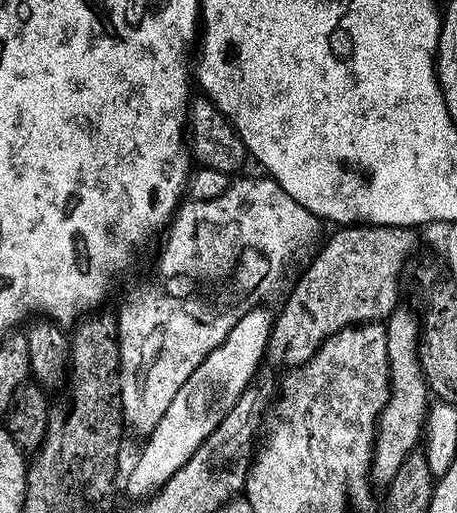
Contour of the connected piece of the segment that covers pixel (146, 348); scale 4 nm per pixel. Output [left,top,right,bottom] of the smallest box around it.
[117,175,321,433]

